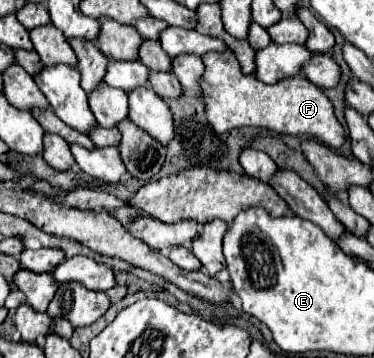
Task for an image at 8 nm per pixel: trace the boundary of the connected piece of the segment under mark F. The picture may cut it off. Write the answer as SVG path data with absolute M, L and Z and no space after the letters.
M230 49L222 53L204 53L204 75L200 77L204 111L208 123L216 133L224 133L236 127L266 127L276 133L288 135L310 135L326 145L340 149L344 143L344 129L334 115L330 99L322 93L320 87L312 85L306 77L294 75L284 77L272 85L266 85L256 79L256 75L244 75L240 65Z

